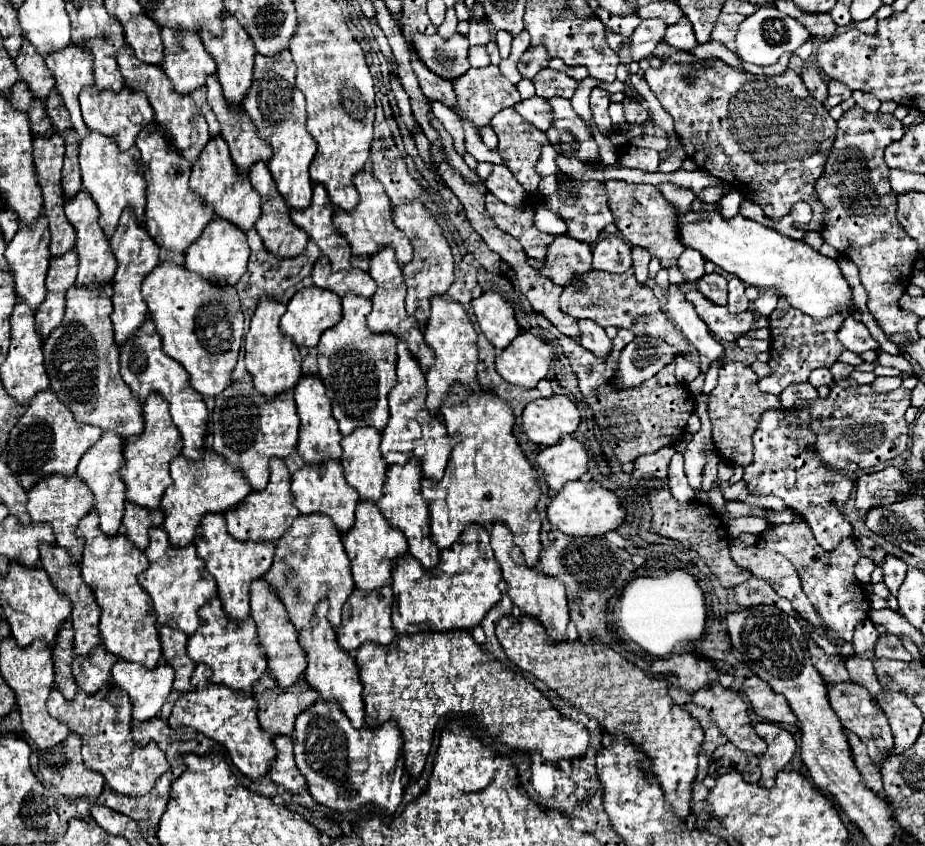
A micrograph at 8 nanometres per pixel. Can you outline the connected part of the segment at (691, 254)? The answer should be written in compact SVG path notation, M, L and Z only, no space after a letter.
M684 249L684 253L680 255L678 269L686 275L688 281L696 283L704 275L704 257L694 249Z

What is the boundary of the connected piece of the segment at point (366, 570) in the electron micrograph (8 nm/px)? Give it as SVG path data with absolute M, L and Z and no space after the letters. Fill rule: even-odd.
M360 501L356 507L356 523L344 535L344 549L352 563L354 583L362 591L374 591L392 583L392 565L394 557L400 557L408 551L406 537L400 529L394 529L382 515L376 503Z

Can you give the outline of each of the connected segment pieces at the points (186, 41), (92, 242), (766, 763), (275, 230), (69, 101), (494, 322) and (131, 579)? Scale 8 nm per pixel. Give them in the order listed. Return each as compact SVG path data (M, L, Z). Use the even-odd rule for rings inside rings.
M162 27L162 41L162 69L178 93L190 95L192 91L204 87L208 75L216 73L216 63L212 55L208 55L208 51L204 49L198 33Z
M80 191L74 197L66 199L64 203L64 211L68 221L74 225L78 239L76 239L76 249L78 249L78 257L80 257L80 269L78 269L78 279L76 285L90 285L90 283L106 283L112 279L112 275L116 273L116 257L110 249L110 241L106 239L104 231L98 225L98 217L100 211L94 203L92 197L88 197L88 191Z
M768 721L756 723L754 729L768 743L768 751L760 757L760 769L762 769L760 785L774 787L778 771L784 769L786 763L796 753L796 741L794 741L790 731L786 731L782 727L776 727L776 725L768 723Z
M256 163L254 167L250 167L250 181L252 181L252 187L260 193L262 197L262 213L256 221L256 231L260 233L260 237L264 239L264 245L268 247L268 251L272 251L274 255L280 255L280 257L296 257L300 255L300 251L304 251L306 243L308 243L308 235L296 227L290 219L290 209L286 205L286 201L282 199L280 191L276 189L276 183L268 171L268 165L266 163Z
M68 45L52 55L46 57L48 69L54 73L56 89L60 91L66 109L70 111L72 123L80 139L88 133L86 123L82 121L80 105L78 105L78 93L84 85L94 83L94 69L92 69L92 53L78 45Z
M486 291L478 299L474 299L470 305L476 313L482 333L494 347L498 349L508 347L512 339L520 333L514 307L500 293Z
M90 511L80 521L80 537L86 539L82 555L82 579L92 587L96 601L102 609L100 637L104 647L118 659L144 663L148 669L156 667L162 655L156 627L156 611L152 607L150 595L138 583L138 573L148 567L144 551L134 547L132 541L128 541L128 537L122 533L116 533L116 537L104 535L100 531L96 511Z

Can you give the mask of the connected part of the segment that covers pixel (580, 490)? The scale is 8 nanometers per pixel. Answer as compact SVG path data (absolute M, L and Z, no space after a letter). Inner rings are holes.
M570 481L564 489L550 501L548 505L548 519L550 523L566 535L572 537L598 537L608 531L618 529L626 517L626 509L622 507L620 499L608 491L606 487L598 485L596 481Z

